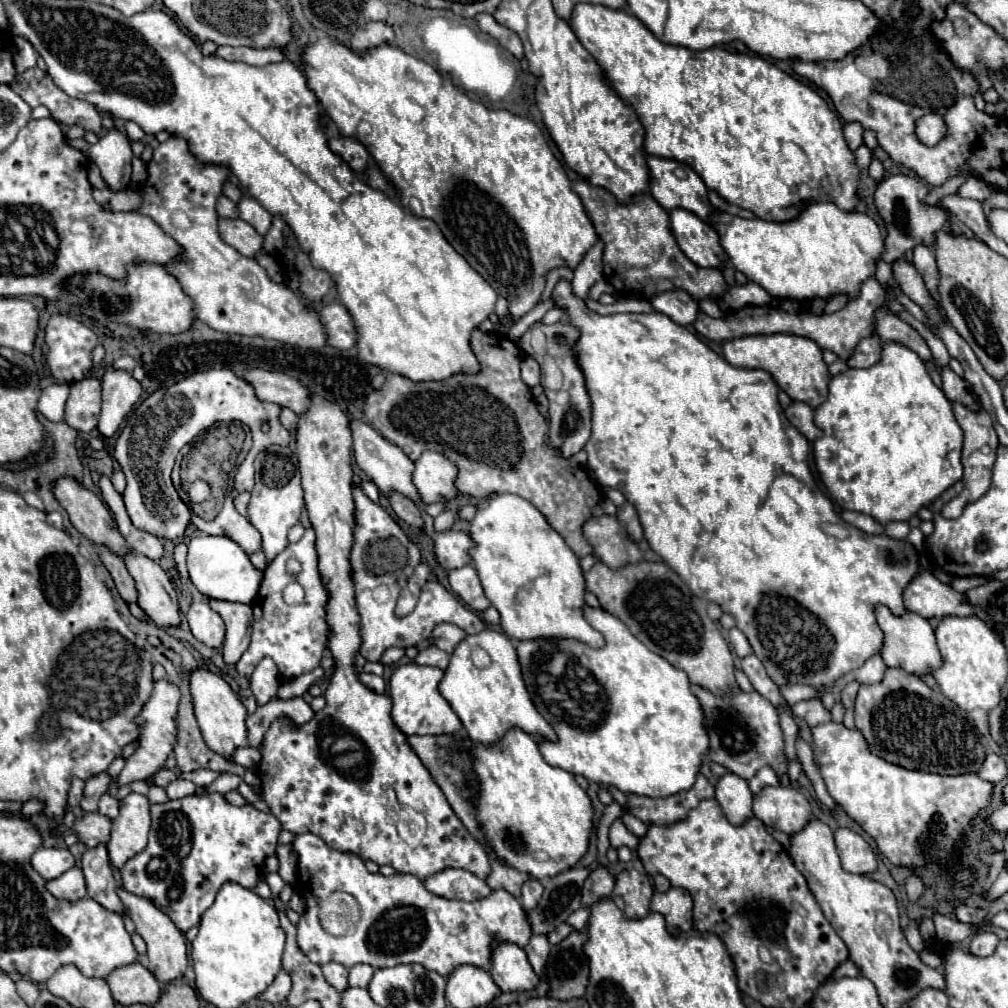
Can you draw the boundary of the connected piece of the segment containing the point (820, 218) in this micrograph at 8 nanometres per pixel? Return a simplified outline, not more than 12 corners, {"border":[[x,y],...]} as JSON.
{"border":[[864,213],[714,215],[738,271],[780,299],[856,299],[884,255]]}

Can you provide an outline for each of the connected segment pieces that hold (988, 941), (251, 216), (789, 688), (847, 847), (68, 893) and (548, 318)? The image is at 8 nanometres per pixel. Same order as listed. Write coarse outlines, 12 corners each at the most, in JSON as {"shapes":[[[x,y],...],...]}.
{"shapes":[[[994,933],[972,937],[970,953],[988,957],[998,945]],[[252,197],[238,203],[240,219],[260,235],[272,225],[272,215]],[[786,685],[780,689],[784,699],[794,705],[814,697],[806,685]],[[834,831],[842,867],[870,875],[876,853],[858,833]],[[80,867],[46,881],[56,899],[78,901],[86,897]],[[552,307],[542,323],[556,323],[568,317],[566,309]]]}

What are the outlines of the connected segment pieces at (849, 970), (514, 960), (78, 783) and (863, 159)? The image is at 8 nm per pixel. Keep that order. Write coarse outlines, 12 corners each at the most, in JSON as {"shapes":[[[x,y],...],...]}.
{"shapes":[[[852,961],[842,963],[832,979],[838,981],[842,977],[858,977],[858,969]],[[500,943],[492,979],[504,993],[540,985],[526,951]],[[74,778],[68,793],[68,807],[80,805],[84,790],[81,779]],[[866,145],[856,149],[856,163],[862,171],[868,169],[872,151]]]}

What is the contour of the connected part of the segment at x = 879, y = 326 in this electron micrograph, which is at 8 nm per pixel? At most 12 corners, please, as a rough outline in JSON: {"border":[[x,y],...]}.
{"border":[[884,309],[876,313],[876,333],[888,343],[912,349],[924,363],[934,361],[930,347],[914,327]]}

